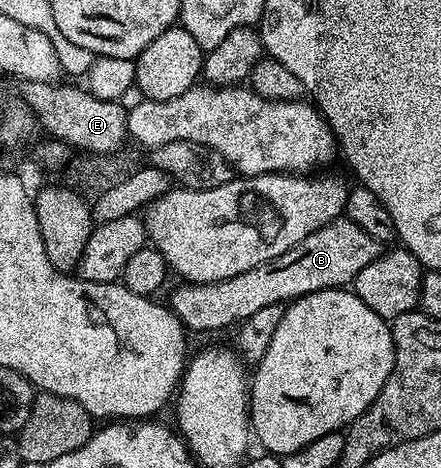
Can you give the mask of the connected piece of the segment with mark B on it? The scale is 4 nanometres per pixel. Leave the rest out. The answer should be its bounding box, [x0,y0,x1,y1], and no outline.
[169,218,381,332]

